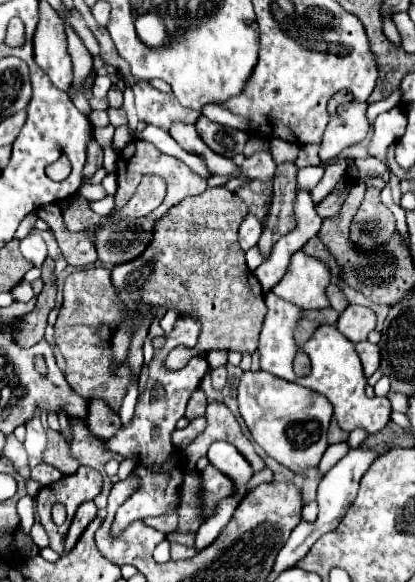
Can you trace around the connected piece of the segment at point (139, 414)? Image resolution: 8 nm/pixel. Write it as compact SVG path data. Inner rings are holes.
M181 315L175 321L171 333L165 335L165 345L161 347L161 353L155 355L153 361L149 363L149 381L147 381L143 393L139 395L133 419L129 421L129 425L121 425L121 429L117 431L115 437L105 441L105 449L107 451L117 453L117 455L121 455L125 459L135 459L137 461L133 473L139 477L139 487L135 489L135 493L117 509L115 523L113 523L113 533L121 533L133 521L139 521L139 519L145 519L145 517L163 515L163 513L167 513L167 511L171 511L171 509L175 509L179 505L179 493L181 493L181 487L183 487L183 469L179 473L179 469L173 467L173 475L169 475L163 465L175 453L175 447L171 443L171 433L175 431L175 423L185 415L187 401L189 401L191 393L199 387L199 383L201 383L203 375L207 373L209 365L207 365L207 359L193 357L185 369L181 369L177 373L171 373L169 369L163 367L163 361L165 361L167 353L171 349L179 347L179 345L195 347L199 333L201 333L201 325L199 325L197 317ZM157 385L163 387L165 395L161 399L151 399L153 389ZM155 429L161 435L153 435Z

